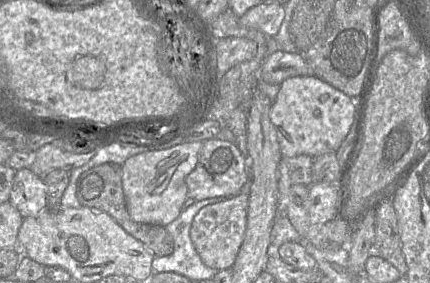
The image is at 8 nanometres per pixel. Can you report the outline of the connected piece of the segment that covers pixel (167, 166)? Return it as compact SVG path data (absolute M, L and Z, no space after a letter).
M198 141L183 142L163 150L145 151L121 165L126 209L134 222L165 227L178 218L188 197L186 177L195 168L202 145Z

